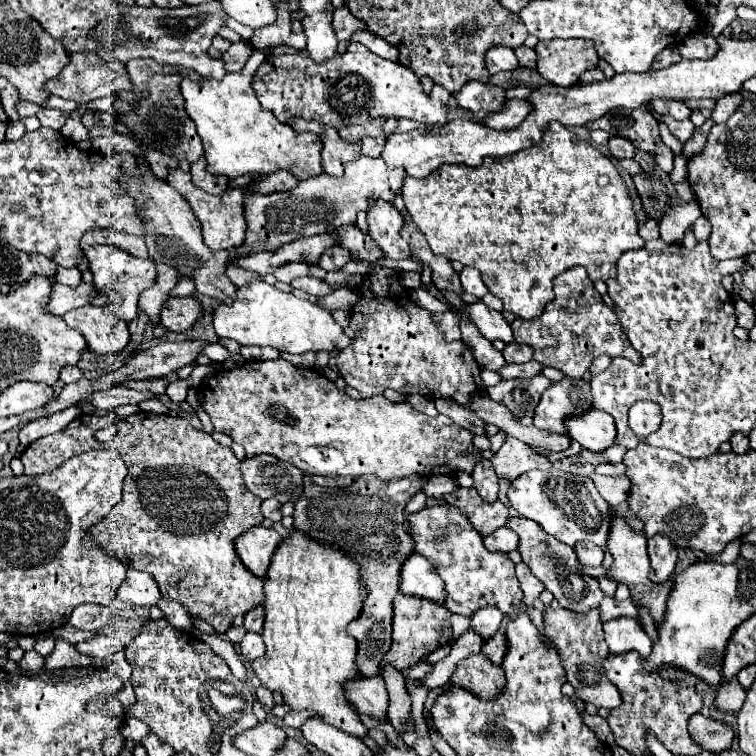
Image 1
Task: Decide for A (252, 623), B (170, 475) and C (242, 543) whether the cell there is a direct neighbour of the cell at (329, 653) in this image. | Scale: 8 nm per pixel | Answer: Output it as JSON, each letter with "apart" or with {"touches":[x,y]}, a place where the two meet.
{"A":{"touches":[264,619]},"B":{"touches":[263,591]},"C":{"touches":[272,557]}}

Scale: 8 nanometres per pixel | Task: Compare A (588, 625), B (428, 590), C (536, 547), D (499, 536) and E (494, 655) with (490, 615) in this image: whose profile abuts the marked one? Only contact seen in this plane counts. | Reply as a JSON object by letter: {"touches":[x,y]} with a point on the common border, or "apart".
{"A":"apart","B":"apart","C":"apart","D":"apart","E":{"touches":[492,636]}}

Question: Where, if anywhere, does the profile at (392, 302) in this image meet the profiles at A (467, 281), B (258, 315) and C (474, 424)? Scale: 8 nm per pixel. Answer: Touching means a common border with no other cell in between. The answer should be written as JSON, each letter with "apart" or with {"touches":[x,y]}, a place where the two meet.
{"A":"apart","B":{"touches":[347,347]},"C":{"touches":[453,402]}}

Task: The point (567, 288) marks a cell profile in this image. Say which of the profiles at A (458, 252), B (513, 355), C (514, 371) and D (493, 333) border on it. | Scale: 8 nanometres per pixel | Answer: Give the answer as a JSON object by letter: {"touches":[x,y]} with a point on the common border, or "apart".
{"A":{"touches":[553,289]},"B":{"touches":[528,345]},"C":{"touches":[539,361]},"D":{"touches":[512,332]}}

